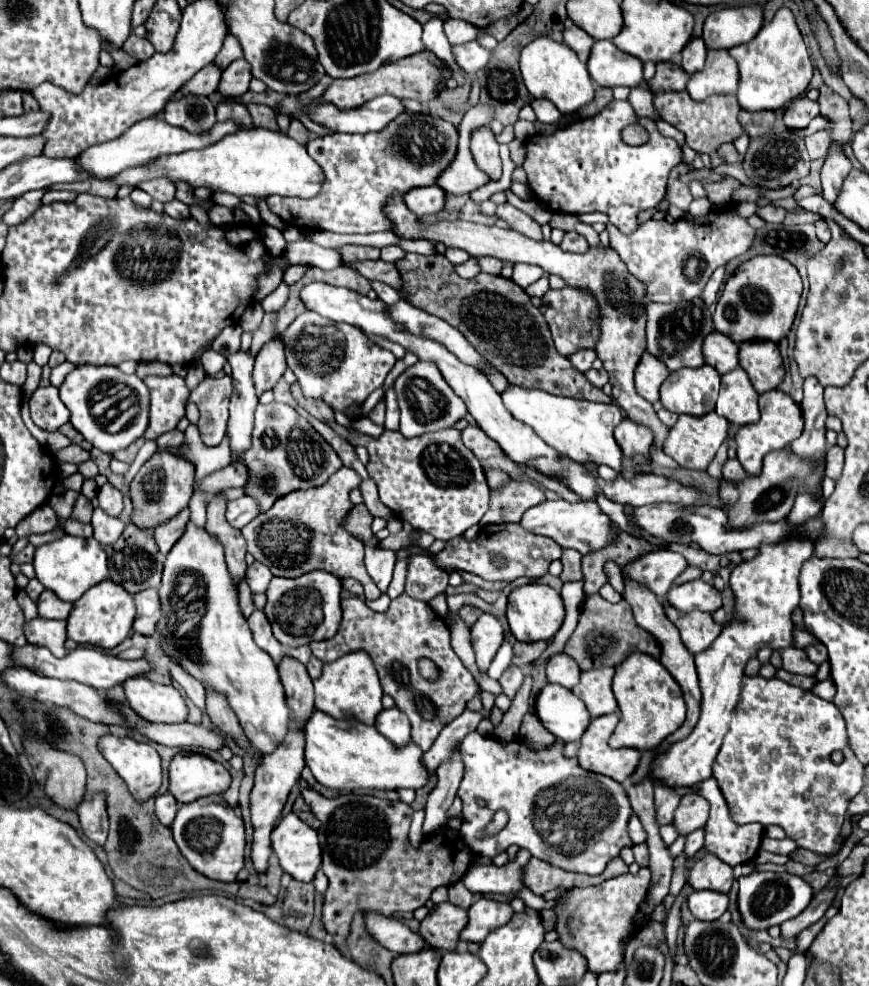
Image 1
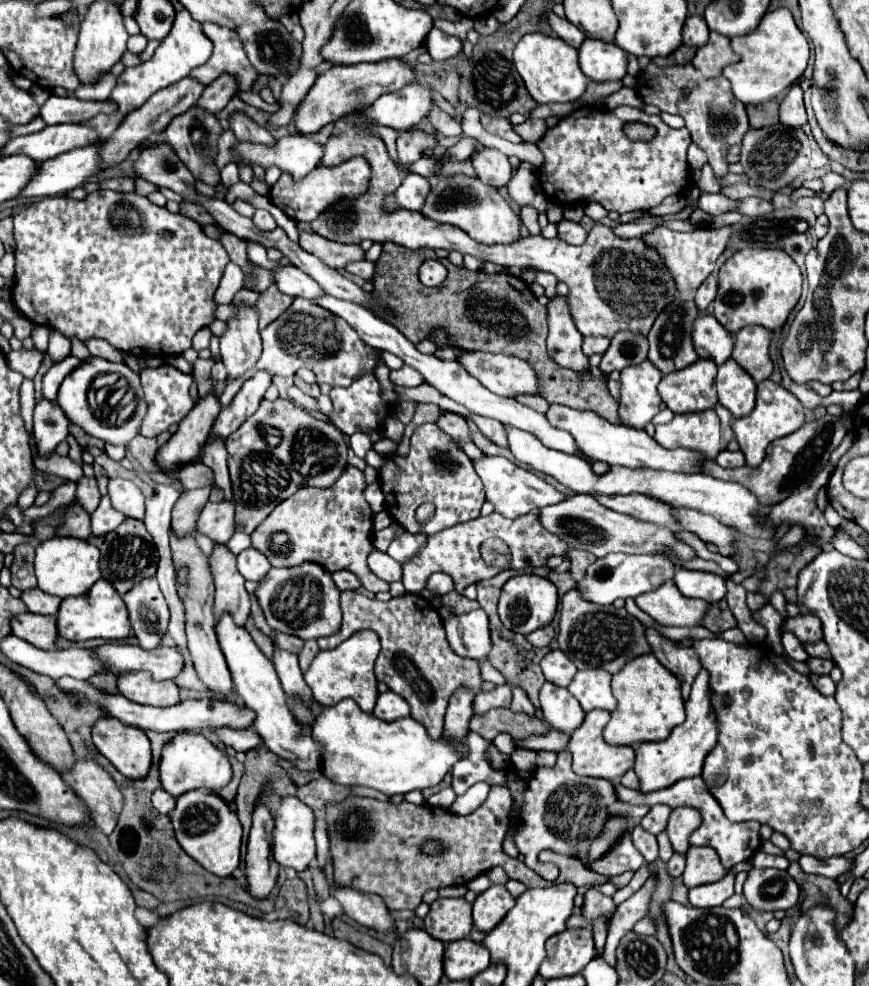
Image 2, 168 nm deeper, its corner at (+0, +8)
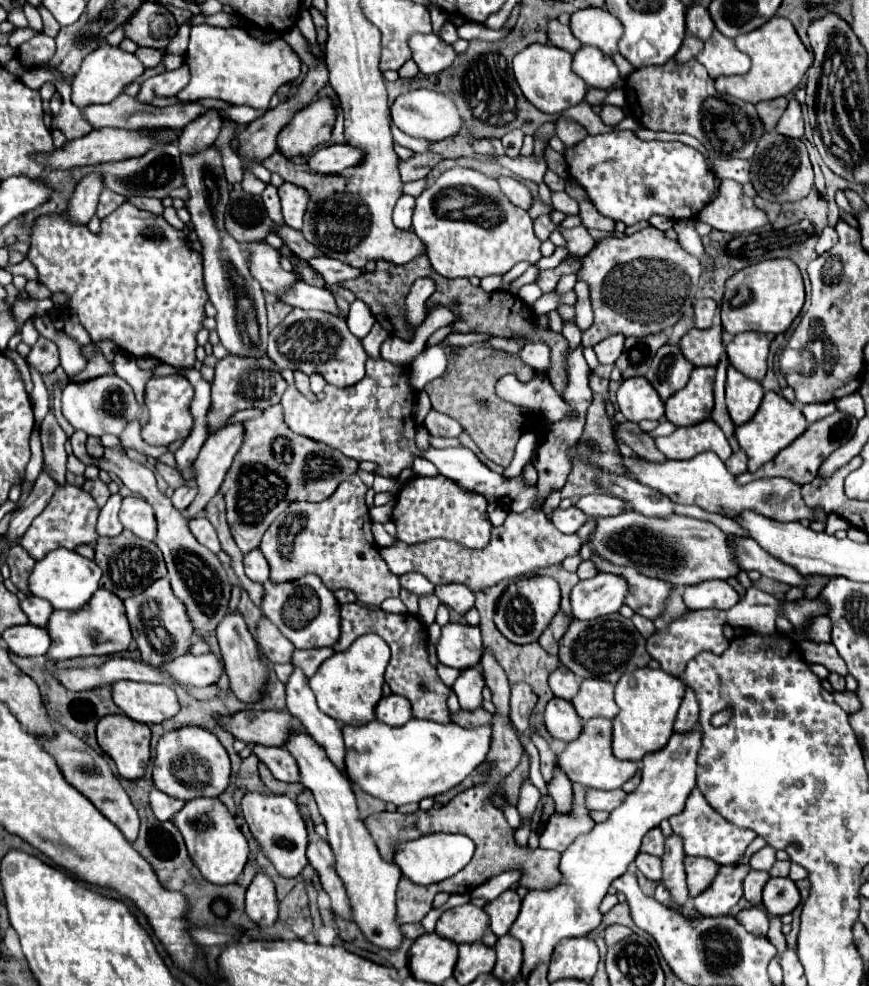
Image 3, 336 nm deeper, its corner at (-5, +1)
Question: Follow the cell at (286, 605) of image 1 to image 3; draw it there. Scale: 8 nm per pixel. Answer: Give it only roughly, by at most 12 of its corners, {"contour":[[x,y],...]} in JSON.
{"contour":[[314,574],[266,582],[262,614],[294,644],[336,644],[340,606]]}

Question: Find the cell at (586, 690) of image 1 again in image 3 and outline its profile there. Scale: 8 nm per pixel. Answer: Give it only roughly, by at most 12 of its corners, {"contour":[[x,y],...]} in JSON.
{"contour":[[582,680],[572,704],[584,720],[614,718],[614,686]]}

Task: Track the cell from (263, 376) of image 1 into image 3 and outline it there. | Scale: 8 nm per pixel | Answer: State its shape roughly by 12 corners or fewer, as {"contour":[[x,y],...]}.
{"contour":[[242,424],[208,436],[192,468],[200,514],[216,496],[240,444]]}

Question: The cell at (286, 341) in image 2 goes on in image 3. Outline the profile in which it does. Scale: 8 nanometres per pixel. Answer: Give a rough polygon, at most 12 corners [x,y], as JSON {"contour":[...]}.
{"contour":[[294,308],[268,338],[280,370],[336,388],[368,354],[346,320]]}

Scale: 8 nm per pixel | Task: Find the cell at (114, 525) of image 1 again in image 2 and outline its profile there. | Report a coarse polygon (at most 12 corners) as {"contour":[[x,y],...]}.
{"contour":[[103,497],[91,515],[93,535],[115,531],[125,515]]}

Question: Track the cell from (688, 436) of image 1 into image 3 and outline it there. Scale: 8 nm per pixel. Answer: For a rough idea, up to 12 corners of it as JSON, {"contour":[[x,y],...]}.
{"contour":[[714,420],[676,428],[654,444],[668,460],[732,454]]}

